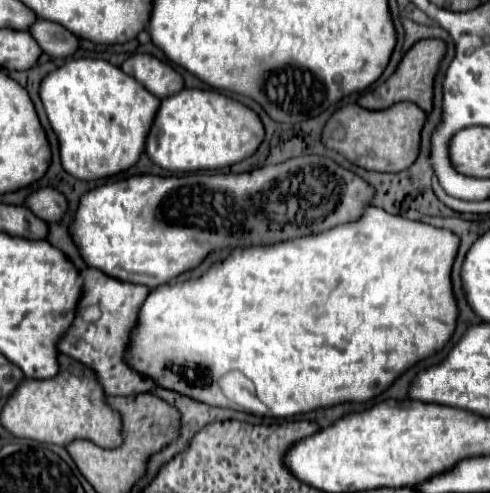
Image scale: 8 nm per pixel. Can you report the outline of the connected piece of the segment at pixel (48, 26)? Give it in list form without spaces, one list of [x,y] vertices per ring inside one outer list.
[[[36,20],[28,32],[38,42],[38,46],[52,58],[66,58],[78,48],[78,38],[64,26],[48,20]]]

